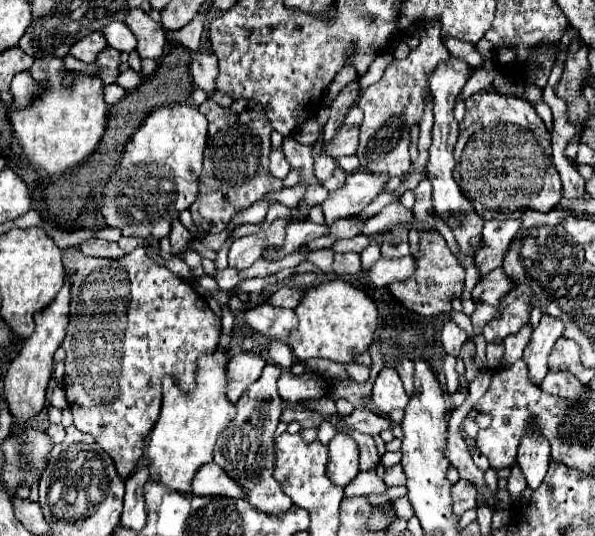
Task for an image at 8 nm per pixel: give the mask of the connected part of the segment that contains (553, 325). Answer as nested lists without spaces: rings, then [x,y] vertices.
[[[542,316],[540,324],[534,328],[528,346],[524,348],[524,356],[522,360],[528,366],[528,378],[532,384],[540,386],[540,382],[544,380],[548,366],[546,366],[546,358],[554,346],[554,342],[560,338],[560,330],[564,330],[564,324],[560,324],[560,320],[552,320],[550,316]]]

